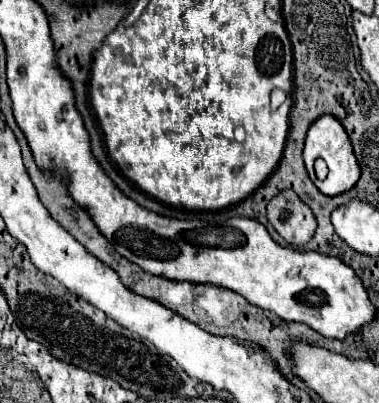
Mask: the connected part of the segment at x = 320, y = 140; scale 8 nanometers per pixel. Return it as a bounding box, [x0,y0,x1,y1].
[303,114,361,196]

